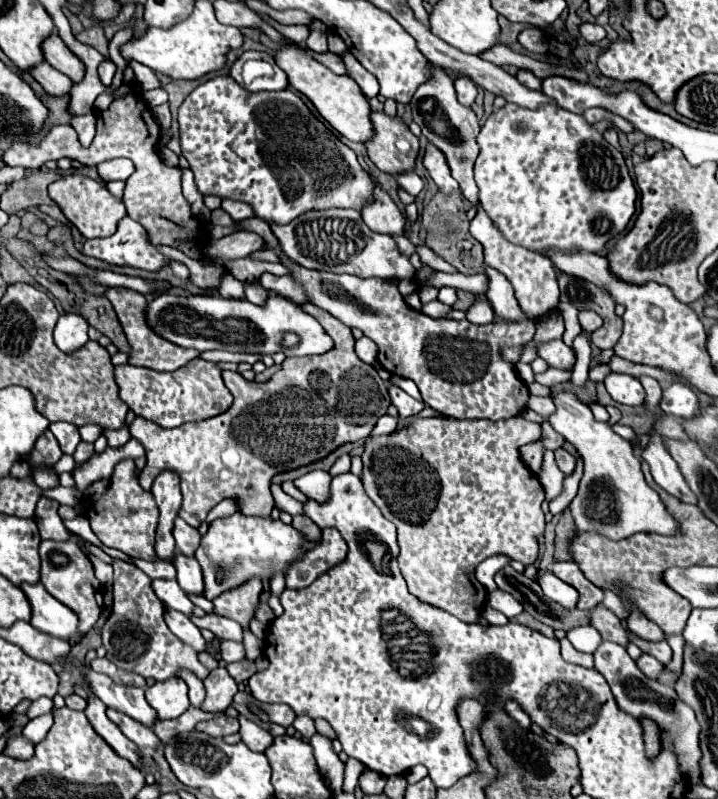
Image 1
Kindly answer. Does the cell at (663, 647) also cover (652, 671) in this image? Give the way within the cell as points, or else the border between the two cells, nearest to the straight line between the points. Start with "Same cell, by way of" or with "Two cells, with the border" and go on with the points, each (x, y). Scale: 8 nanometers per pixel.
Two cells, with the border (643, 652), (650, 654), (651, 656), (653, 656), (653, 658), (656, 658), (659, 662), (661, 662), (662, 665), (664, 665)

